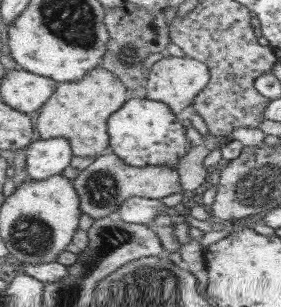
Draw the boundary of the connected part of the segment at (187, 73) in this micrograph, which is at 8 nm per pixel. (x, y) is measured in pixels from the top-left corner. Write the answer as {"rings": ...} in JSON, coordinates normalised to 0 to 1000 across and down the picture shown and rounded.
{"rings":[[[584,182],[555,199],[523,254],[520,319],[587,332],[626,368],[655,365],[669,345],[687,345],[701,313],[744,277],[751,241],[744,215],[730,202],[669,182]]]}

